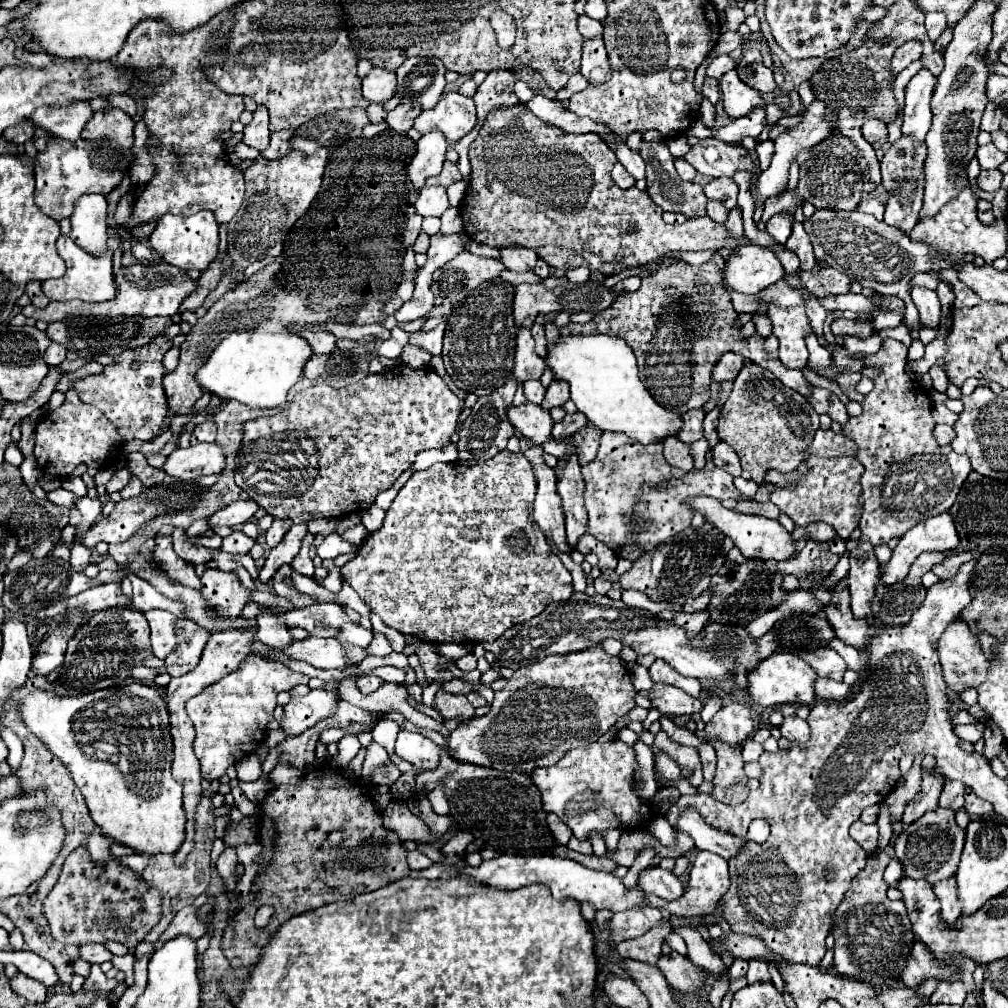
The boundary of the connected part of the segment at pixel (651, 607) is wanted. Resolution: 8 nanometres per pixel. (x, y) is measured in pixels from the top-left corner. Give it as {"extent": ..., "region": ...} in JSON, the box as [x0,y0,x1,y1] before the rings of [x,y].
{"extent":[623,589,681,613],"region":[[[631,589],[631,591],[623,591],[623,601],[625,601],[628,606],[643,607],[643,609],[647,609],[647,611],[651,611],[651,613],[661,613],[663,609],[681,611],[681,607],[677,607],[677,605],[667,605],[667,603],[655,603],[655,601],[649,601],[647,595],[637,593],[635,589]]]}

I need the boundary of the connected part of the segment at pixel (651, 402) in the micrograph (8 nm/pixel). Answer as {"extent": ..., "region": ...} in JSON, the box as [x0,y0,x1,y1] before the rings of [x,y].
{"extent":[547,335,683,445],"region":[[[569,335],[549,349],[547,365],[555,373],[555,379],[563,379],[571,385],[571,399],[577,409],[587,415],[589,423],[603,431],[619,431],[649,445],[653,441],[663,441],[669,435],[677,435],[683,427],[683,417],[661,407],[643,387],[637,375],[635,355],[619,337]]]}

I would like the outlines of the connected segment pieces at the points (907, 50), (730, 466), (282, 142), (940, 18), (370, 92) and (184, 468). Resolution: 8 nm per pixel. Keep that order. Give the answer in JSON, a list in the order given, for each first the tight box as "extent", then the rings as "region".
[{"extent":[891,43,921,77],"region":[[[905,43],[901,47],[897,47],[895,55],[893,55],[893,63],[891,63],[891,69],[893,69],[893,77],[905,69],[909,63],[917,61],[921,57],[921,45],[919,43]]]},{"extent":[713,441,741,477],"region":[[[719,441],[713,447],[713,463],[721,469],[725,469],[727,473],[731,473],[733,477],[741,475],[741,465],[739,465],[739,457],[737,453],[731,449],[731,445],[727,445],[725,441]]]},{"extent":[261,131,293,159],"region":[[[289,131],[271,133],[271,143],[269,143],[269,147],[265,151],[261,151],[261,157],[265,157],[265,159],[279,159],[279,157],[287,155],[287,151],[291,149],[289,147],[289,137],[291,135],[293,133],[289,133]]]},{"extent":[925,11,947,41],"region":[[[939,11],[925,14],[925,27],[927,27],[927,35],[931,41],[935,41],[945,29],[947,29],[947,17]]]},{"extent":[363,67,397,103],"region":[[[373,67],[369,75],[363,79],[363,97],[371,103],[385,103],[393,97],[397,87],[397,79],[393,71]]]},{"extent":[163,443,225,481],"region":[[[199,443],[187,449],[175,449],[163,469],[171,477],[193,481],[203,475],[221,473],[225,469],[225,451],[219,443]]]}]

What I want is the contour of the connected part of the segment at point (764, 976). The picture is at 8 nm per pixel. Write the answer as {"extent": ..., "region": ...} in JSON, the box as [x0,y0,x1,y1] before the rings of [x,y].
{"extent":[747,961,771,983],"region":[[[753,961],[753,965],[749,965],[749,971],[747,971],[747,983],[757,983],[757,981],[771,981],[769,965],[761,961]]]}

